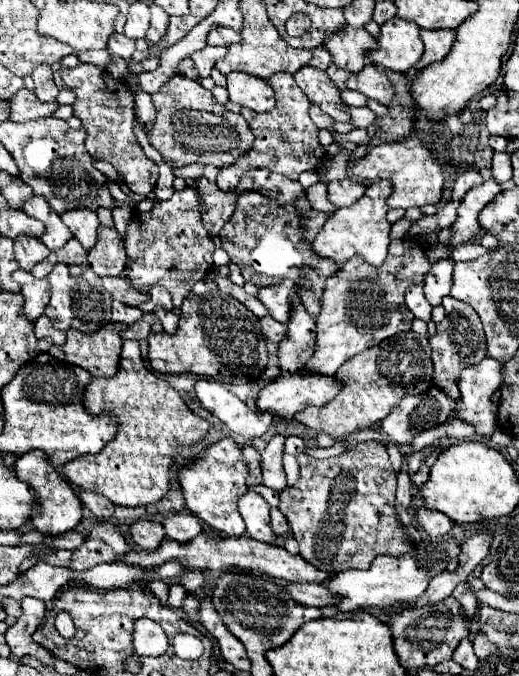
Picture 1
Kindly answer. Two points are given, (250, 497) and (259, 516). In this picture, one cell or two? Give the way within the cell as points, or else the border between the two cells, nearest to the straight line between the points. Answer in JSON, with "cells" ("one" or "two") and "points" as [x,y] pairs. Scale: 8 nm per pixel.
{"cells":"one","points":[[255,506]]}

